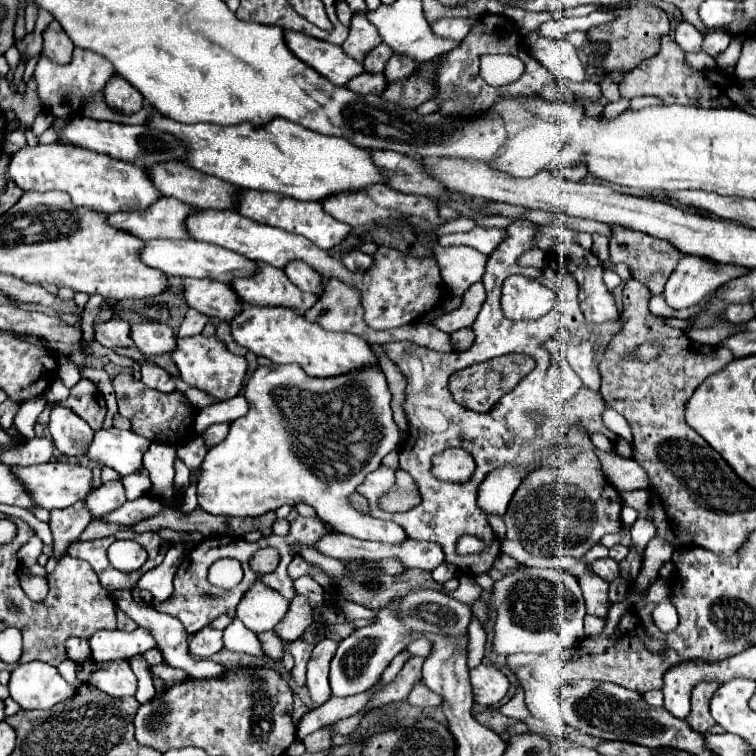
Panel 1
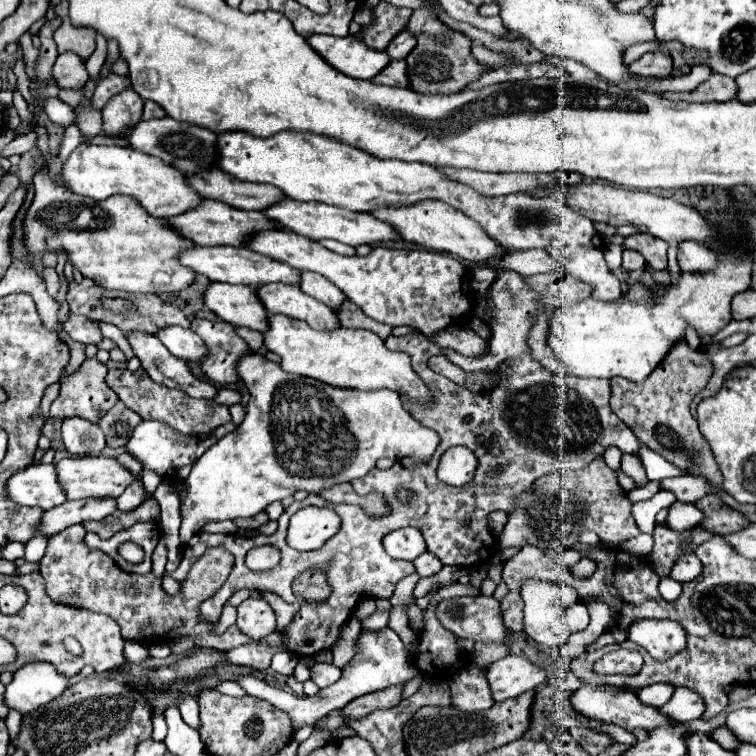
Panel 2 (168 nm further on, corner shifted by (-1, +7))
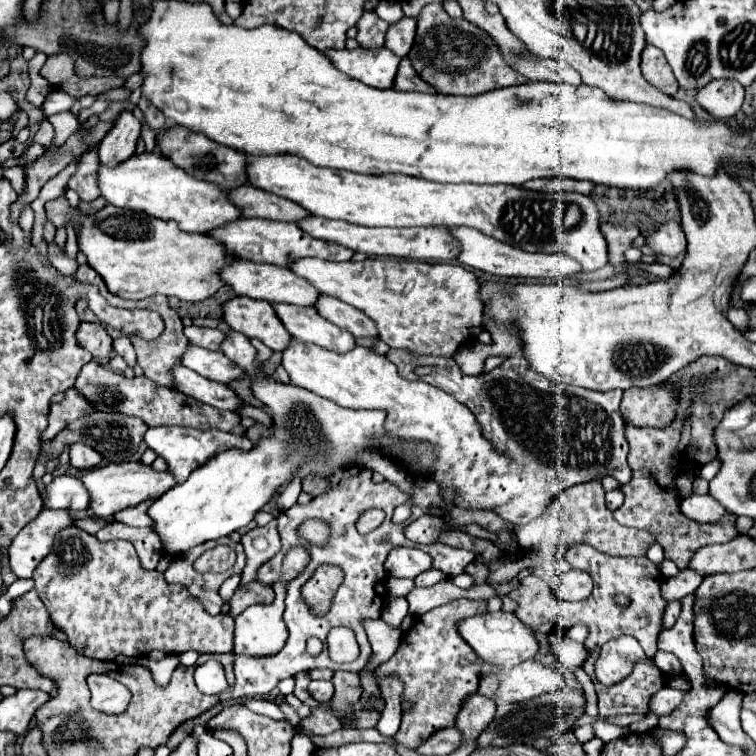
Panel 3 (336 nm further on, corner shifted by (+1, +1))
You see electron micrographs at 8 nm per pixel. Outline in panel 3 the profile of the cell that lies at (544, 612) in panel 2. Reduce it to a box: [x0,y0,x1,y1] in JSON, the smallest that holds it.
[548,634,586,670]

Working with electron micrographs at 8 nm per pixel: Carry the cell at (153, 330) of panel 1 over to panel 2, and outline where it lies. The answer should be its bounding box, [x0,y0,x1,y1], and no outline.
[158,326,208,364]

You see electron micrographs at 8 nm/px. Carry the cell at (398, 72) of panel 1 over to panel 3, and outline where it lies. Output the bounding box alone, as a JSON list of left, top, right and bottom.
[386,18,416,58]

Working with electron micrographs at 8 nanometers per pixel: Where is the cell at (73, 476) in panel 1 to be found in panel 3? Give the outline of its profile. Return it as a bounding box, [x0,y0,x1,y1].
[78,462,176,518]

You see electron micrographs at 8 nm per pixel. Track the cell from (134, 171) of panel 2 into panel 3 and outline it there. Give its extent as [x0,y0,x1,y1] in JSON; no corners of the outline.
[96,152,240,234]

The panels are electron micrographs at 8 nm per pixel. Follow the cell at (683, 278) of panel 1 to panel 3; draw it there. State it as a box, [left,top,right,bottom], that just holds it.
[646,222,686,258]

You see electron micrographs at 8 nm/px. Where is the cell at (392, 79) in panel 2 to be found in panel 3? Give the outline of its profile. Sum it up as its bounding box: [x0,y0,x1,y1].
[394,58,434,92]

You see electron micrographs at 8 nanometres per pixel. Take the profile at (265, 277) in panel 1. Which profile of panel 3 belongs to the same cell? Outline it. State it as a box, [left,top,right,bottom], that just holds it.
[272,302,356,352]

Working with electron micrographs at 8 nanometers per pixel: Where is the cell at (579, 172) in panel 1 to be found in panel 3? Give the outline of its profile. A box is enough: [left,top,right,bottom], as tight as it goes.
[520,178,594,194]

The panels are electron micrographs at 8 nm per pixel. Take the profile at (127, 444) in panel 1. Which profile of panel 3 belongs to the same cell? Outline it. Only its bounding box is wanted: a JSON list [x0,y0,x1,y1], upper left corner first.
[144,426,252,482]

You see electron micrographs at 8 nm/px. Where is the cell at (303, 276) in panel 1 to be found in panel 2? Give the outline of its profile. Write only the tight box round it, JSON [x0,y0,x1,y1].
[300,272,348,310]

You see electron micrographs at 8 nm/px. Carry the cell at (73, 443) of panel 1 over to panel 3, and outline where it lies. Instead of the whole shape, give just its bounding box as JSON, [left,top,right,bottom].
[68,442,102,470]

